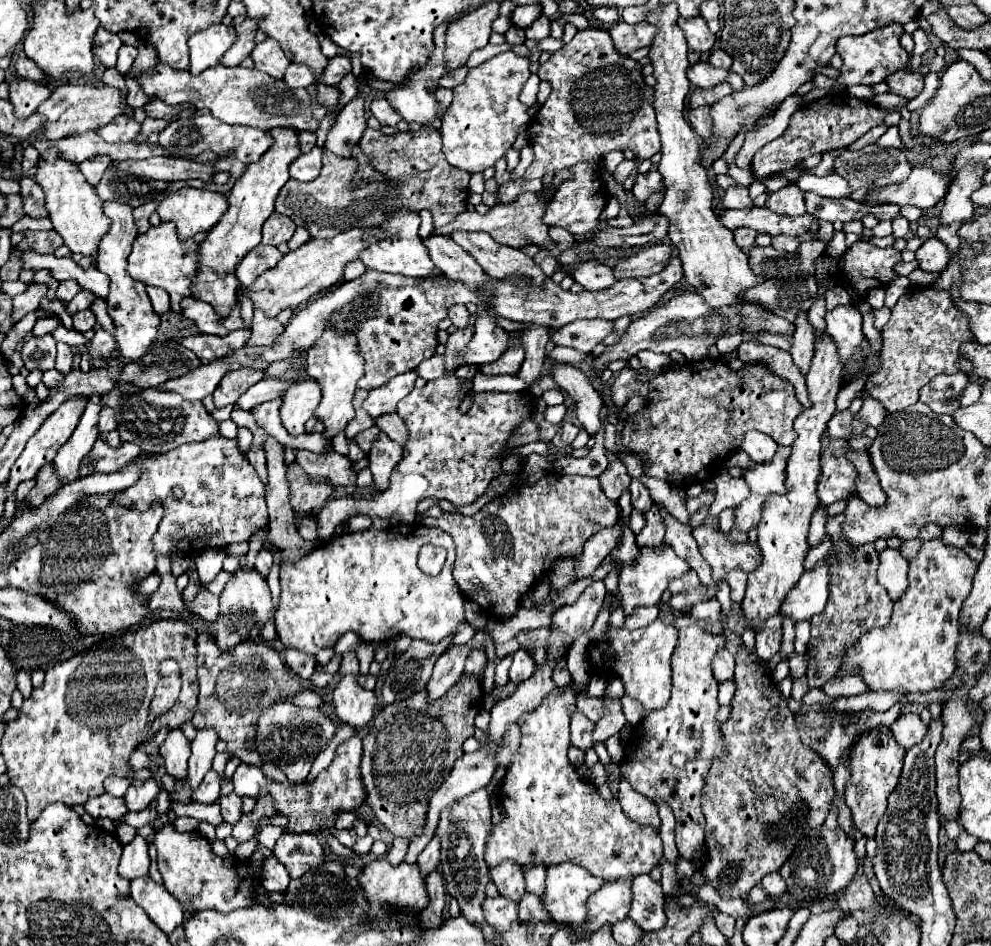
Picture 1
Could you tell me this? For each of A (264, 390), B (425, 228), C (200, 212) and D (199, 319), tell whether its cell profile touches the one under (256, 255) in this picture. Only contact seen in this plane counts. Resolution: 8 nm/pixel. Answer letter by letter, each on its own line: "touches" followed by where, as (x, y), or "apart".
A: apart
B: apart
C: apart
D: apart

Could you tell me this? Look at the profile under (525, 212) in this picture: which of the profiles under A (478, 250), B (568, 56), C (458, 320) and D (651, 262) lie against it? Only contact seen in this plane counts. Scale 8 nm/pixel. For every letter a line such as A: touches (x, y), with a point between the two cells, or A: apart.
A: touches (489, 235)
B: touches (557, 190)
C: apart
D: apart

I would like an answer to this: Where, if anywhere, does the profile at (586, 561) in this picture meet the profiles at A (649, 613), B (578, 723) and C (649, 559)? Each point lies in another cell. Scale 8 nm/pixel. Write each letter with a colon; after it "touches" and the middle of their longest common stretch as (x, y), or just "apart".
A: apart
B: apart
C: apart

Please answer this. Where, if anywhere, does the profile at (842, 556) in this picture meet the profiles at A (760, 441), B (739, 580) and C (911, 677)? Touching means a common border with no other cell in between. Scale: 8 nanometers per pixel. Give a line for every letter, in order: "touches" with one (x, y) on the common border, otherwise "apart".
A: apart
B: apart
C: touches (862, 635)

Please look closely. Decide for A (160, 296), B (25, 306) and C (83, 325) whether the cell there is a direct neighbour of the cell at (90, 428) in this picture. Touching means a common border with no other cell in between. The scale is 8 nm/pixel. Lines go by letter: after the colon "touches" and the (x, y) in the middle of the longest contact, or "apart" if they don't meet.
A: apart
B: apart
C: apart

